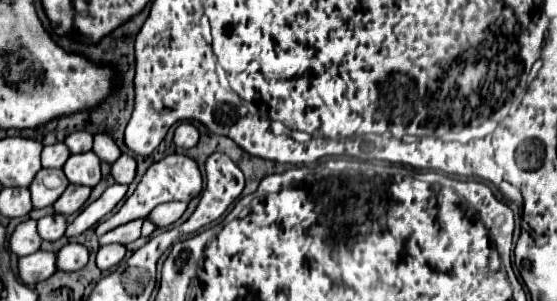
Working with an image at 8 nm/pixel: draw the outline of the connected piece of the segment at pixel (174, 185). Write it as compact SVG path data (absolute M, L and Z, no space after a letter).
M169 154L165 156L163 160L159 162L153 162L147 172L143 174L137 190L125 200L125 204L119 208L119 212L115 212L111 218L103 220L99 226L97 226L97 236L103 236L105 232L121 226L121 224L127 224L135 218L145 218L155 206L163 204L163 202L171 202L171 200L183 200L183 202L189 202L193 200L203 188L203 178L201 178L201 172L199 172L199 166L193 158L185 156L185 154Z

